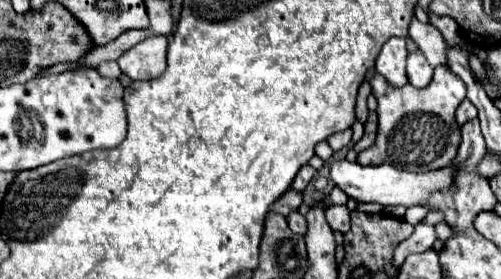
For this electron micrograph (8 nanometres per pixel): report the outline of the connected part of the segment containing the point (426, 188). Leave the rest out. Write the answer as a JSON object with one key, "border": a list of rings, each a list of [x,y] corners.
{"border":[[[341,159],[331,165],[329,173],[331,173],[335,187],[339,187],[355,203],[379,203],[383,207],[387,207],[387,205],[413,207],[413,205],[421,205],[423,201],[427,201],[433,191],[451,187],[455,167],[449,165],[445,169],[437,169],[437,171],[429,171],[429,173],[409,173],[409,171],[399,171],[393,165],[363,167],[359,163],[349,163],[347,159]]]}

